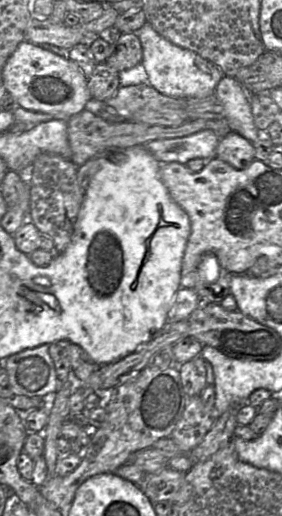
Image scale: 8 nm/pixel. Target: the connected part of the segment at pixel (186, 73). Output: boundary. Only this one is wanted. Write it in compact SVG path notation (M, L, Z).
M148 22L135 31L135 34L138 36L142 48L140 64L147 73L148 83L154 89L175 98L205 100L214 97L216 87L224 77L216 64L161 36Z

